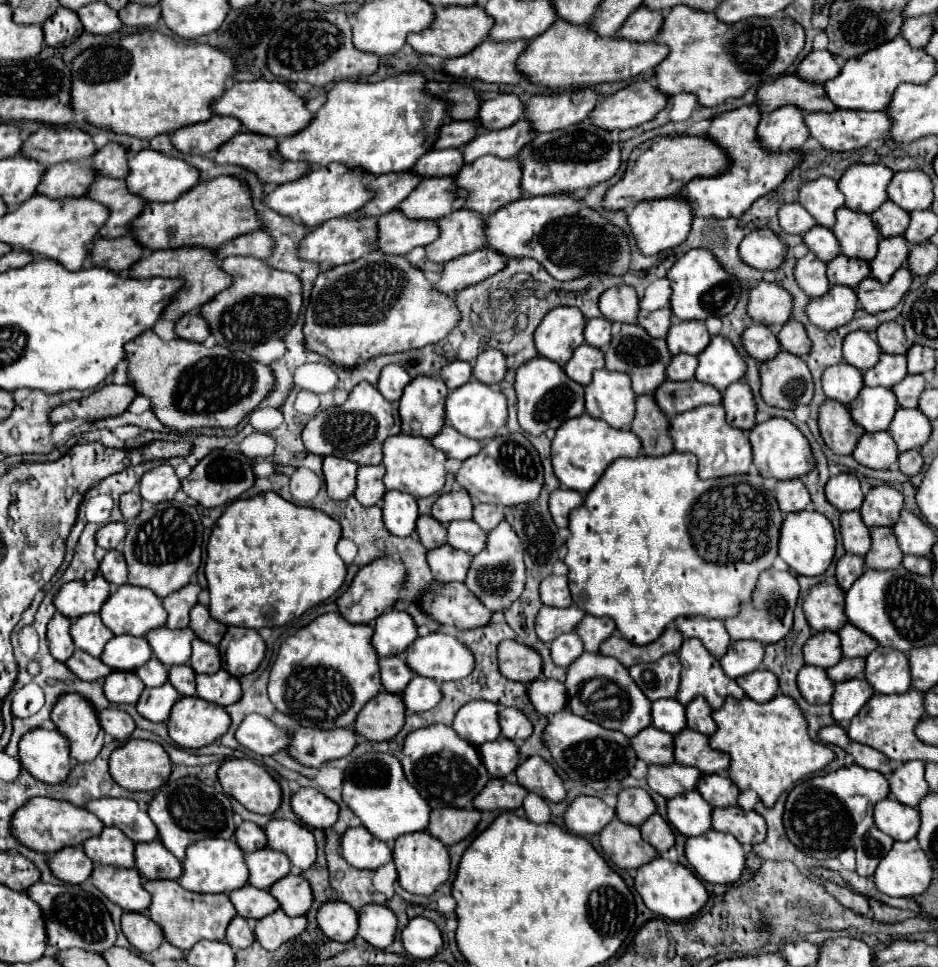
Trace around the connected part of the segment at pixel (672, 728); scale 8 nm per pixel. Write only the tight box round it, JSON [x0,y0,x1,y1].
[653,698,687,734]

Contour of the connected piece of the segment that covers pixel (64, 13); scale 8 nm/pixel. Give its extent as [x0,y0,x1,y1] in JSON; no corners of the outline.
[43,8,83,46]

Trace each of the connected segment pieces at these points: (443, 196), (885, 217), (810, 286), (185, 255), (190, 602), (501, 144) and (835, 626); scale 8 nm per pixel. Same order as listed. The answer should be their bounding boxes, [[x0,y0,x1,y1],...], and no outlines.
[[397,176,467,220],[871,200,909,236],[795,252,831,298],[129,248,231,320],[163,580,201,628],[461,120,533,164],[803,584,847,632]]

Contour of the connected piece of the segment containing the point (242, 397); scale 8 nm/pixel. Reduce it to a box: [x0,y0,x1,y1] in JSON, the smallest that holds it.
[125,332,275,430]

